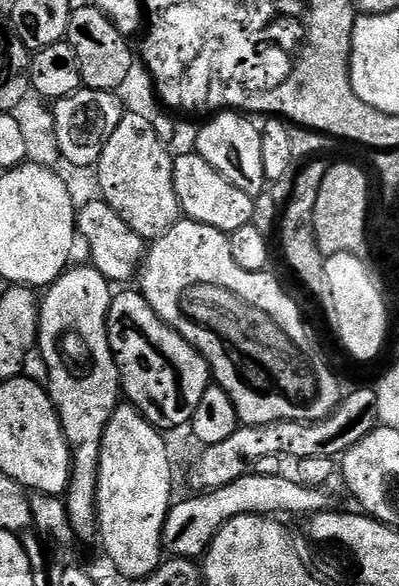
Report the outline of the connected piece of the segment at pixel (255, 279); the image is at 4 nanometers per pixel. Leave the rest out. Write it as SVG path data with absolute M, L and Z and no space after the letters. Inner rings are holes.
M186 217L180 218L179 222L172 225L160 239L154 240L146 248L142 264L137 272L138 290L147 298L149 305L161 316L163 322L168 323L182 339L186 339L202 355L208 367L211 368L214 382L233 401L239 414L240 424L261 426L273 422L315 423L319 419L327 418L340 405L339 383L335 380L334 373L327 368L326 361L319 356L319 351L315 348L315 339L311 336L311 331L307 328L307 323L303 320L303 315L299 312L294 297L287 295L286 289L270 275L270 270L249 272L237 265L232 256L228 236L226 231L218 231L209 225L194 223L192 219Z

